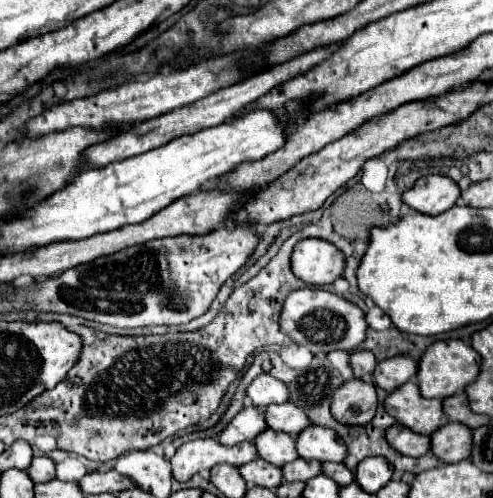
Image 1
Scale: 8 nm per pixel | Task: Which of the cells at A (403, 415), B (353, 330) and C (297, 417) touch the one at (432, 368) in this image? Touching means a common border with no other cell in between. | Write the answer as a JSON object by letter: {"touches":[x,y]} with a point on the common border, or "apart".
{"A":{"touches":[426,397]},"B":"apart","C":"apart"}

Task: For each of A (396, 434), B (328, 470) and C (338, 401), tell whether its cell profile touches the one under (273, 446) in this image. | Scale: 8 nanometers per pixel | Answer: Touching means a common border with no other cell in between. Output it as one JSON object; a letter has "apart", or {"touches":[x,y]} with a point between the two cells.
{"A":"apart","B":"apart","C":"apart"}

